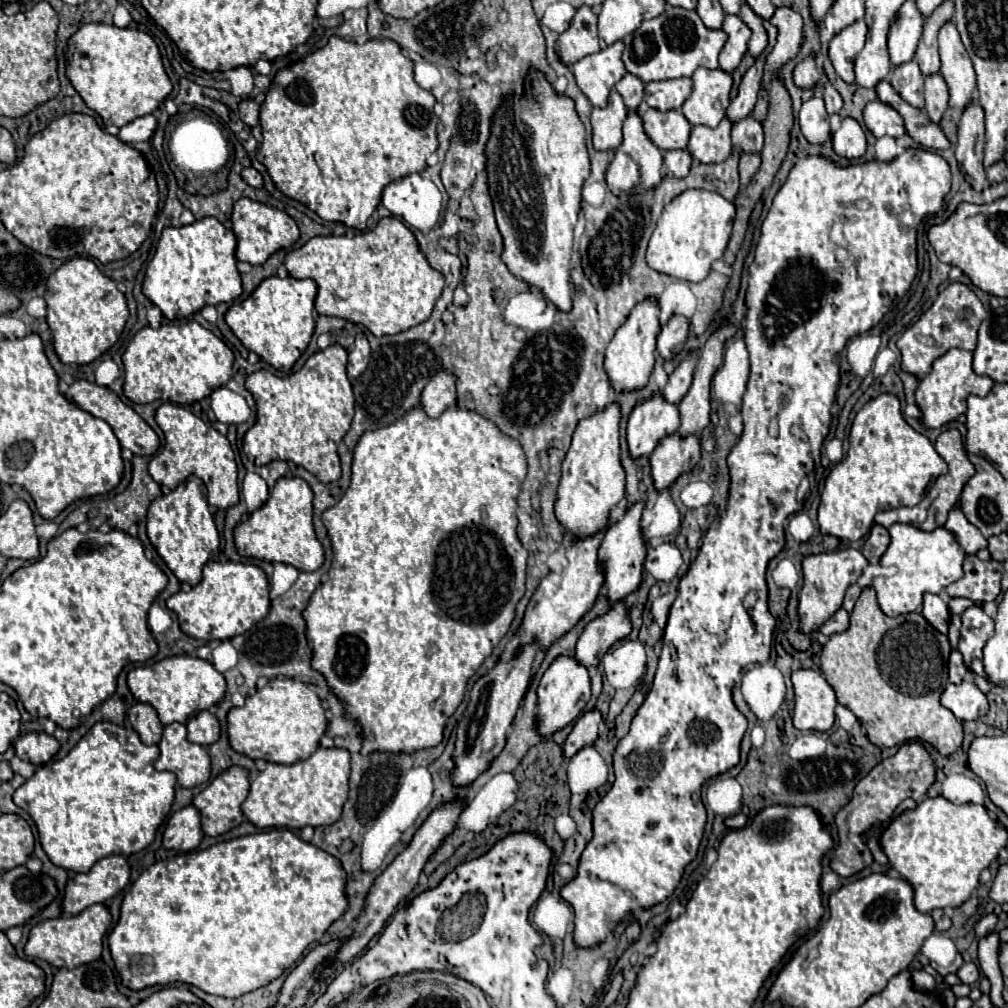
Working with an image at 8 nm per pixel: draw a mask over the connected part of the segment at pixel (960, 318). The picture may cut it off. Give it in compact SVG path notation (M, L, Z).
M950 284L938 294L932 308L924 312L922 318L898 338L896 346L902 352L902 370L922 378L932 370L932 362L946 354L950 348L974 350L980 322L986 316L988 312L984 310L980 298L966 284Z

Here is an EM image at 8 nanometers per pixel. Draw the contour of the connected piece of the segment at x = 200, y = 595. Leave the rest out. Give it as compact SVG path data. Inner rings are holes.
M216 562L204 566L204 578L190 592L176 592L166 600L166 606L176 612L184 634L198 640L230 640L258 624L270 610L270 584L262 568L244 562Z

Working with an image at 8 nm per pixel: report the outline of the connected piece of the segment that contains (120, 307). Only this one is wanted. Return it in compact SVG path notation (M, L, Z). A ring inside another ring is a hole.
M90 258L68 260L52 272L44 300L48 304L46 322L54 336L54 350L64 364L88 364L100 358L112 344L116 344L128 320L124 294Z

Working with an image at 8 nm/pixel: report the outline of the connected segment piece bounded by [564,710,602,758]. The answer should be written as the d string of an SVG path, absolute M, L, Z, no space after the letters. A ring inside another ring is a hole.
M598 710L584 712L576 722L574 728L564 744L564 756L572 758L580 748L586 748L588 744L594 744L598 738L598 726L602 722L602 716Z

